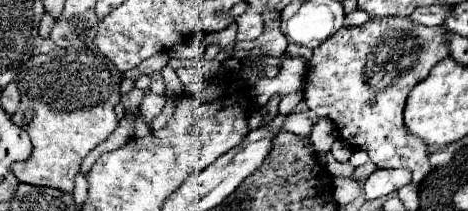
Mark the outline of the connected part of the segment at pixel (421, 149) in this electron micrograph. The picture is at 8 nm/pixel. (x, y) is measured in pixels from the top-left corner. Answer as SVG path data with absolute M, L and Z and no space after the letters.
M373 17L361 27L341 27L335 35L325 39L317 49L313 49L313 57L307 63L305 75L305 103L307 107L319 115L327 117L335 123L339 139L349 143L353 149L361 149L369 153L369 159L377 167L403 167L412 173L412 183L418 185L429 173L427 145L407 133L403 125L403 107L409 91L423 81L429 71L449 55L445 47L445 27L425 27L415 25L407 17Z

